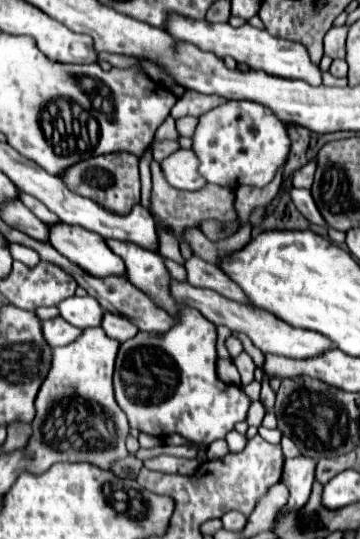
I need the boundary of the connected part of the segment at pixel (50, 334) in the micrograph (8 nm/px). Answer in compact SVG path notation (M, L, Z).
M55 317L49 321L43 321L43 335L51 347L61 347L61 345L73 343L81 335L81 329L73 327L63 317Z

